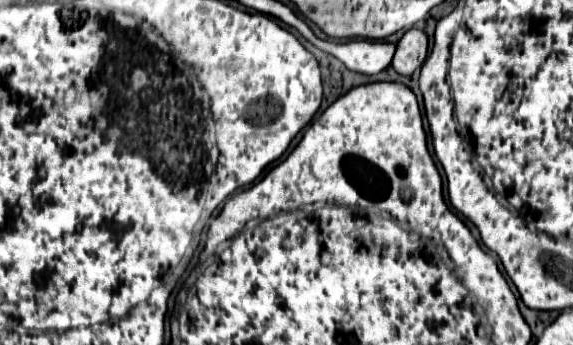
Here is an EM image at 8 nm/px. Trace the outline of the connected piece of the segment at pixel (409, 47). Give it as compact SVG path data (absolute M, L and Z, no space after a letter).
M411 28L397 42L397 50L395 50L391 66L395 68L397 74L411 76L417 68L421 68L425 56L427 56L427 36L425 32Z

